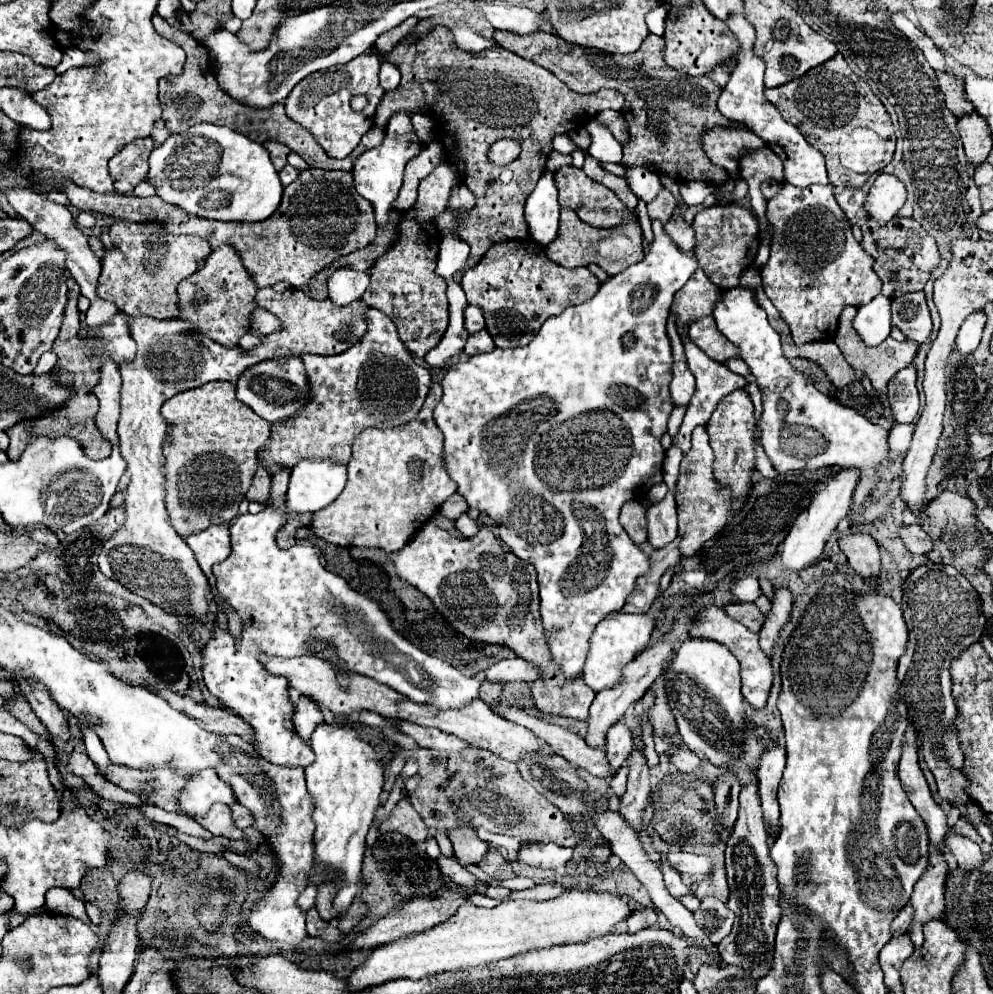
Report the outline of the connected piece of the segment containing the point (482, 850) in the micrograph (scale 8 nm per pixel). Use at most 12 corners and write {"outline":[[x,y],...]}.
{"outline":[[474,829],[450,831],[454,855],[460,865],[478,865],[488,843]]}

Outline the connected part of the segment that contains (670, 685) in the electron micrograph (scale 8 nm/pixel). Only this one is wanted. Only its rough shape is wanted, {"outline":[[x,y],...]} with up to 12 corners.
{"outline":[[686,639],[666,673],[684,745],[736,767],[740,663]]}

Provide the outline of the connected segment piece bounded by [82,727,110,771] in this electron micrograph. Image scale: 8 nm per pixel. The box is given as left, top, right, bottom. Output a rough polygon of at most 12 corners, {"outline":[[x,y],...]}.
{"outline":[[88,727],[82,729],[82,745],[98,771],[110,765],[104,745]]}

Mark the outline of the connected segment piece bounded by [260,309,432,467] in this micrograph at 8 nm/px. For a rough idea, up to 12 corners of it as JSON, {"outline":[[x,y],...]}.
{"outline":[[396,325],[304,355],[314,393],[260,459],[348,463],[364,429],[414,421],[432,385]]}

